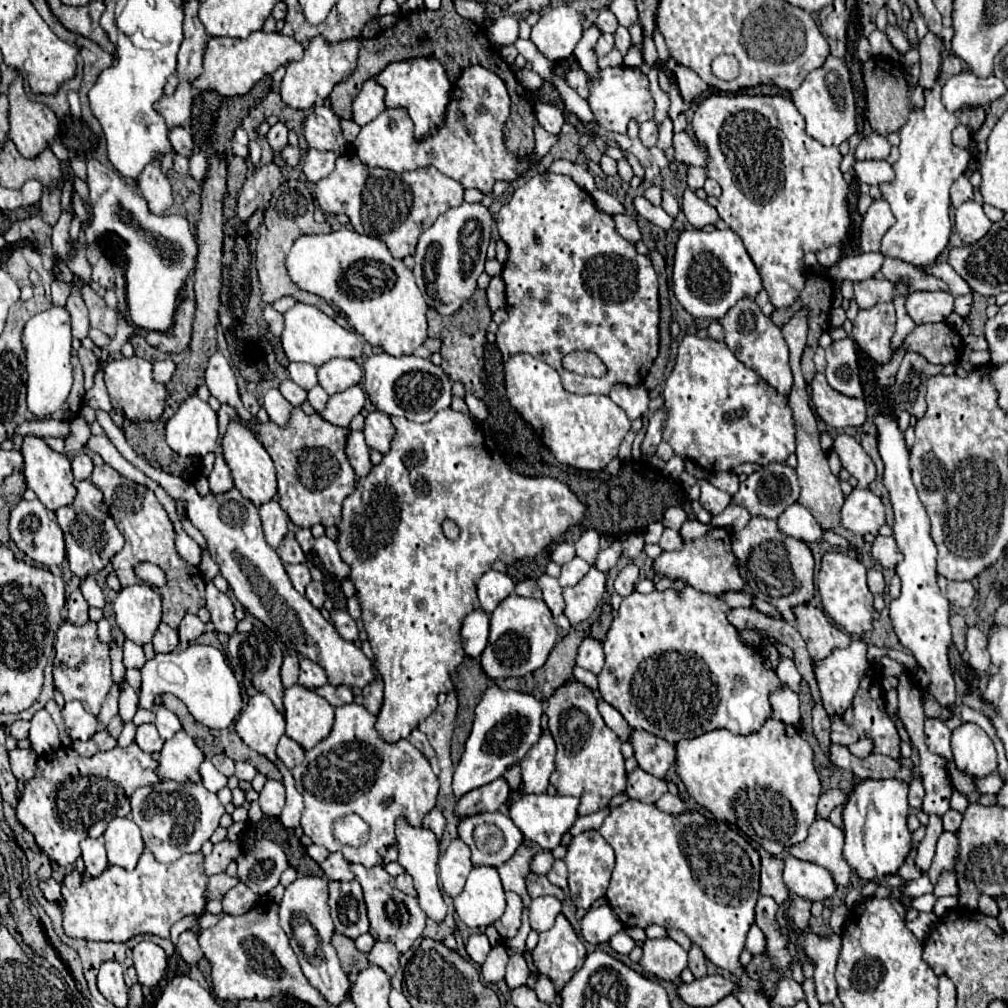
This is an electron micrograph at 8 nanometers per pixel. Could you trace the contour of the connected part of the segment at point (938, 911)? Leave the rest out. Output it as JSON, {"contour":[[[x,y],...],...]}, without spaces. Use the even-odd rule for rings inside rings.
{"contour":[[[954,896],[938,898],[933,908],[933,913],[938,917],[944,916],[947,912],[958,908],[958,899]]]}

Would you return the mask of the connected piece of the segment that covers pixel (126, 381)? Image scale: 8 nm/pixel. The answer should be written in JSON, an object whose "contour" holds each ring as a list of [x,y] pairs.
{"contour":[[[138,356],[112,360],[104,370],[104,382],[114,408],[124,410],[124,416],[130,420],[158,420],[166,404],[164,384],[156,384],[152,378],[152,362]]]}

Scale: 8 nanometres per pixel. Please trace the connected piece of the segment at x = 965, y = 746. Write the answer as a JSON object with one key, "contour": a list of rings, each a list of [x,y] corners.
{"contour":[[[972,722],[952,730],[952,752],[956,768],[970,776],[986,776],[996,770],[996,750],[988,734]]]}

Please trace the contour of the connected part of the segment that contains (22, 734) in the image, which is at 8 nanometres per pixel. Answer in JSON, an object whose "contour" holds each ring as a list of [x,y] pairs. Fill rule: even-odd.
{"contour":[[[16,720],[16,722],[12,722],[12,724],[8,726],[8,734],[14,736],[16,740],[24,740],[24,738],[28,738],[28,728],[30,728],[30,722],[26,722],[26,720]]]}

